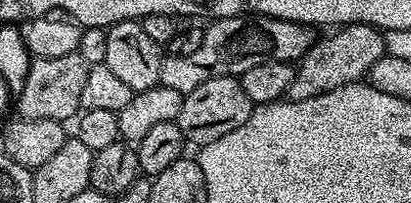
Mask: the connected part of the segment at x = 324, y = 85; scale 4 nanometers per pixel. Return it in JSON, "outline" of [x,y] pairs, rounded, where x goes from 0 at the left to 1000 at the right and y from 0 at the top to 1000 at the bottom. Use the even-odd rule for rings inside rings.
{"outline":[[[859,108],[852,128],[835,128],[796,167],[803,172],[793,207],[766,202],[754,251],[723,310],[715,389],[696,458],[703,498],[759,493],[759,473],[883,399],[898,369],[905,315],[915,315],[915,296],[925,296],[939,261],[932,153],[905,128]]]}

